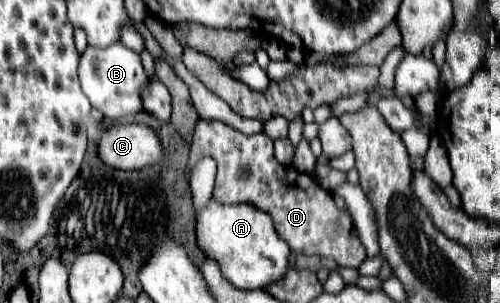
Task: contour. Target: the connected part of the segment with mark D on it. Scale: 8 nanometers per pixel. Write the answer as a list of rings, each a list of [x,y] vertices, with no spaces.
[[[201,118],[191,144],[187,176],[195,166],[195,160],[203,156],[213,156],[217,160],[213,198],[219,204],[253,204],[267,212],[273,218],[279,238],[285,240],[293,252],[329,256],[339,266],[349,268],[359,268],[365,260],[365,248],[359,242],[351,216],[335,206],[331,194],[313,182],[313,176],[281,166],[273,154],[273,140],[265,134],[259,132],[243,136],[239,130],[223,124],[221,120]]]

